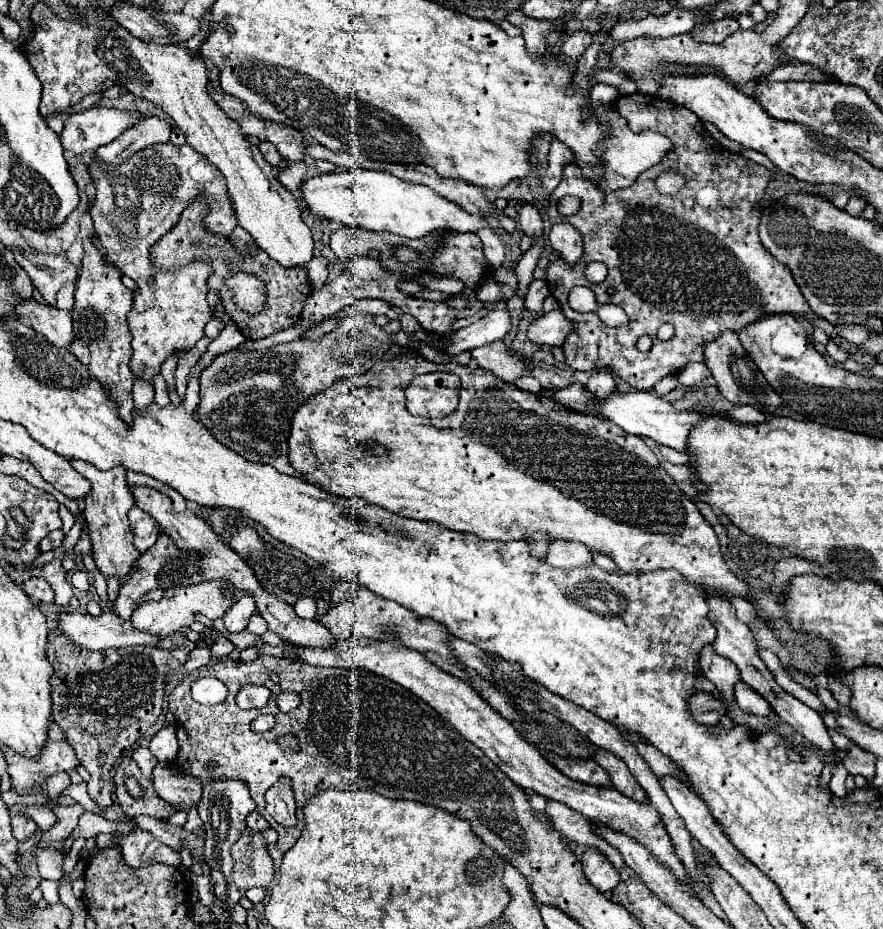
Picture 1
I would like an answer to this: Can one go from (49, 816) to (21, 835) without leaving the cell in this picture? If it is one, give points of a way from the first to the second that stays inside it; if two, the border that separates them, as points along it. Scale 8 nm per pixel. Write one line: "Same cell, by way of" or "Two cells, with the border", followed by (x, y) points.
Two cells, with the border (11, 818), (13, 818), (15, 815), (22, 815), (23, 817), (28, 817), (30, 820), (35, 821), (39, 831)

